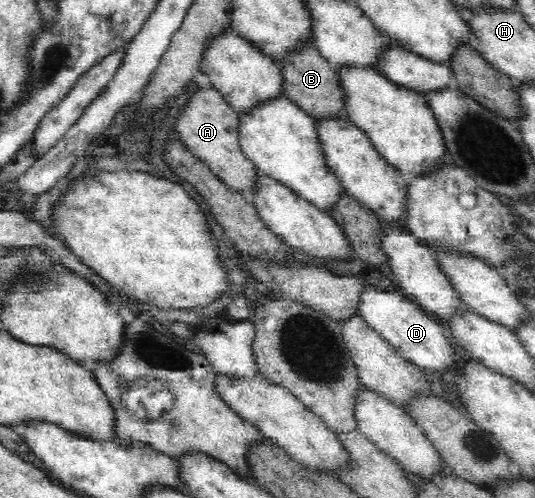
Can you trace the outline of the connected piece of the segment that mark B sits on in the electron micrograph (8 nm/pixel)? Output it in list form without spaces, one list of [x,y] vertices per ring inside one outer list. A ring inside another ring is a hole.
[[[306,45],[298,48],[293,55],[286,57],[281,64],[283,79],[283,94],[298,108],[307,112],[316,122],[322,119],[346,119],[353,124],[345,112],[345,94],[339,86],[338,70],[315,49],[315,46]]]

